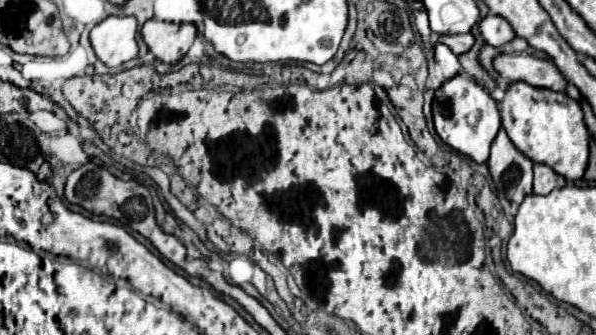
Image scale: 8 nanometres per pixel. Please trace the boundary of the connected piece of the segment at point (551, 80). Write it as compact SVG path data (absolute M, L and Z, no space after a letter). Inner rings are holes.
M500 55L494 59L494 69L506 81L528 81L532 87L546 87L552 91L566 91L568 81L550 59L538 59L532 55Z

